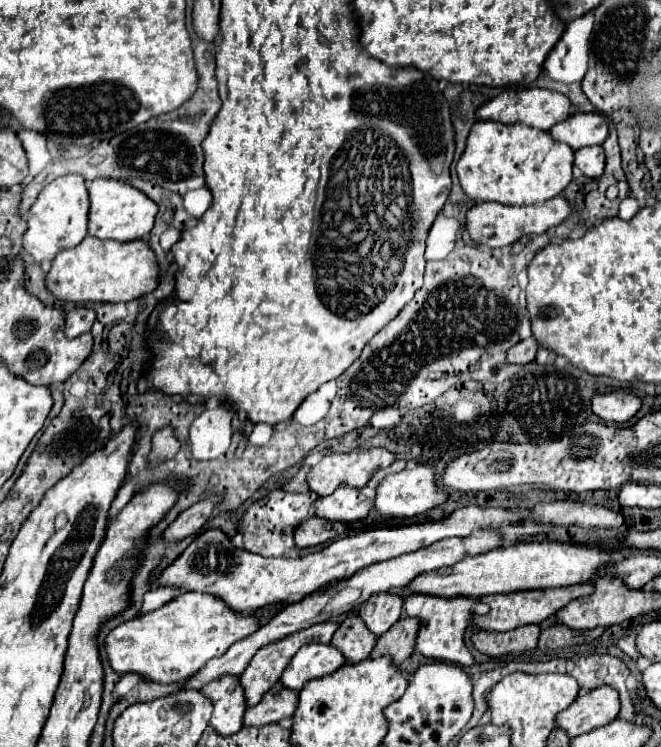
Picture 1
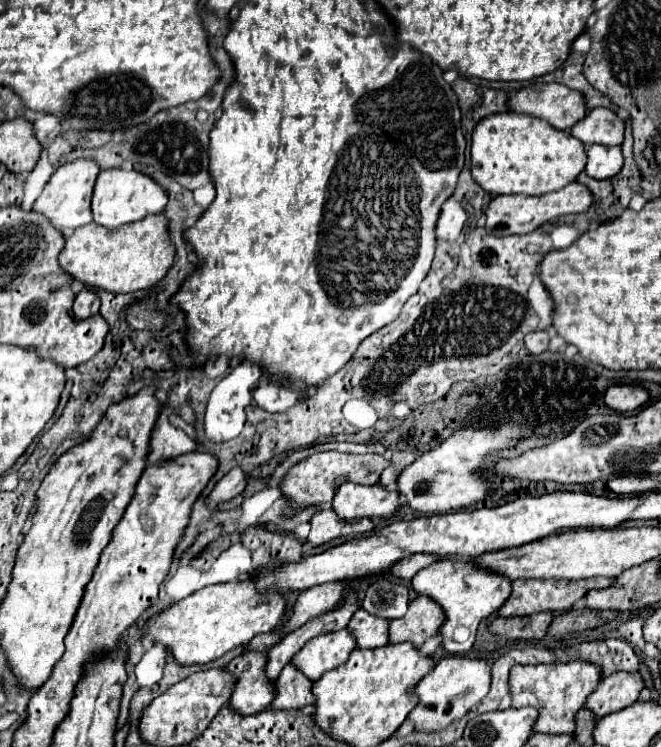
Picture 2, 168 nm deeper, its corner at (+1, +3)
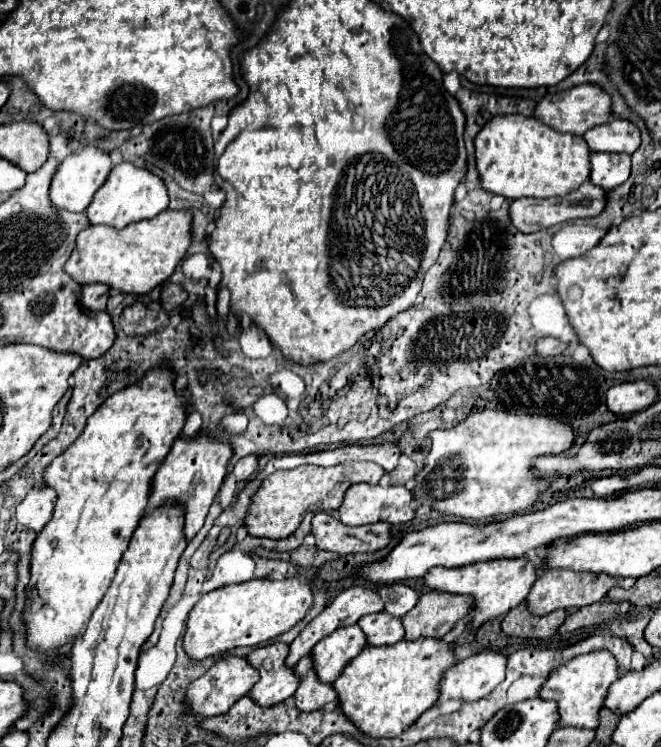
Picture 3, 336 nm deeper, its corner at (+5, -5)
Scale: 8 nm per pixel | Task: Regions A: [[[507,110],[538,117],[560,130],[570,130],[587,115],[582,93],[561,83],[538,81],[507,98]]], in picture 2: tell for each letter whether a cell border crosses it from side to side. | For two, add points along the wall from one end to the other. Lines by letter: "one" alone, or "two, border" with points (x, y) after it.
A: one

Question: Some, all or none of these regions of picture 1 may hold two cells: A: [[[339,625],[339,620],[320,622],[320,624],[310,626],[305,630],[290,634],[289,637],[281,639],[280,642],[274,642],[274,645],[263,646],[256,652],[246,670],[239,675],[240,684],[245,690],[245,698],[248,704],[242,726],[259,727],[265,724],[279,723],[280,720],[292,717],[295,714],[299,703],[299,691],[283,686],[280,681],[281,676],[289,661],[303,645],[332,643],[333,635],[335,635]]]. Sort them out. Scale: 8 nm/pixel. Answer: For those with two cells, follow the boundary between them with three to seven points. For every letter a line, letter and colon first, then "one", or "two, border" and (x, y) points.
A: two, border (279, 681), (257, 703), (248, 707)

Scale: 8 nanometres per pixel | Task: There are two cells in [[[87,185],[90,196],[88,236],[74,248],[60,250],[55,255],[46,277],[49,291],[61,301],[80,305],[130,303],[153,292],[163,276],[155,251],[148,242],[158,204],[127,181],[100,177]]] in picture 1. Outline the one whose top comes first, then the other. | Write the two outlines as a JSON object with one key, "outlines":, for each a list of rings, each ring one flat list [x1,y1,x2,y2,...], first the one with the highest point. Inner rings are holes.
{"outlines":[[[100,177,88,183,90,196,88,235,102,241,127,242,136,239,149,238,153,229,155,216,159,206,142,190,135,188,127,181]],[[88,235,74,246,60,250,52,260,46,283,49,291,61,301,80,305,99,302,130,303,139,296,153,292,163,276,155,251,148,239,141,238,127,242,102,241]]]}

